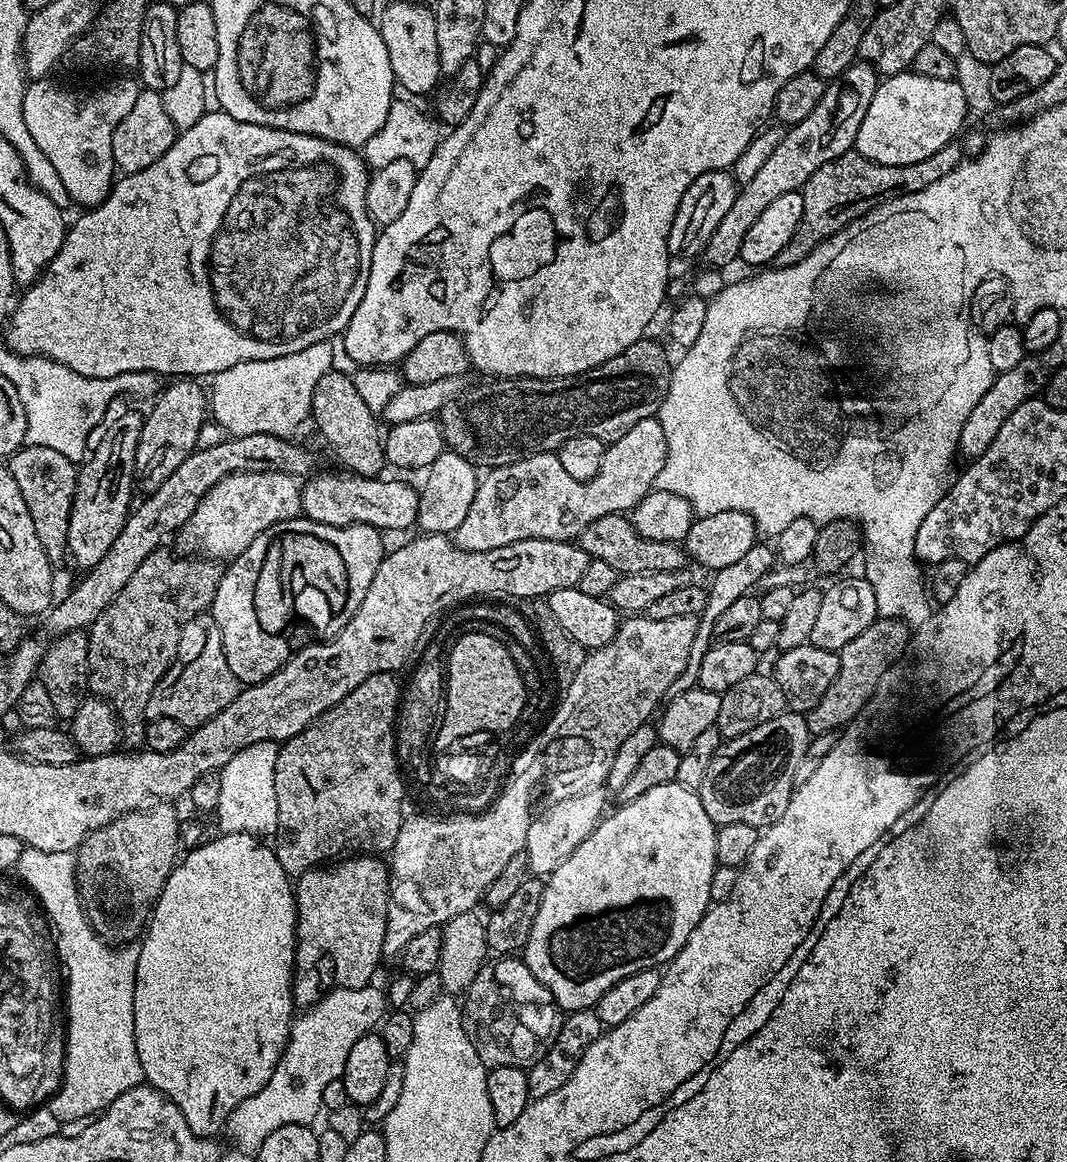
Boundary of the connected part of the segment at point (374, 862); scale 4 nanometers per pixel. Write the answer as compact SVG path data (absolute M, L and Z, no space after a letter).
M356 854L351 858L340 858L335 862L311 868L304 872L294 884L296 893L296 961L292 967L292 1003L297 1009L307 1010L318 1003L333 988L366 988L373 983L372 975L376 972L380 960L384 956L382 942L386 938L386 922L388 921L388 864L372 854Z

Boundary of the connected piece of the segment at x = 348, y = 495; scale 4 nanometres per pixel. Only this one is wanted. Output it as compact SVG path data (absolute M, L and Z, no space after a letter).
M320 472L307 477L300 490L303 515L326 526L369 524L381 530L400 532L417 523L419 491L404 480L384 480L375 476L358 476L355 472Z

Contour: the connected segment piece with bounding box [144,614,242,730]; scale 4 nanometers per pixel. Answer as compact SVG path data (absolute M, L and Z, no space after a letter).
M210 614L195 616L183 631L176 659L150 694L144 715L148 720L174 718L174 722L182 722L184 728L191 730L214 718L222 706L230 706L241 687L234 670L230 670L230 662L226 662L222 634L214 618Z

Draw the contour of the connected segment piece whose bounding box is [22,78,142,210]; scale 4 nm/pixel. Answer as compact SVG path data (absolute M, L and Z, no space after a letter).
M48 78L33 79L25 87L22 118L26 118L26 130L30 130L34 146L58 170L69 201L81 204L81 209L96 208L113 186L118 172L114 162L114 130L130 114L142 91L141 85L132 80L116 80L109 88L100 88L89 96L79 96L60 84L51 84Z

